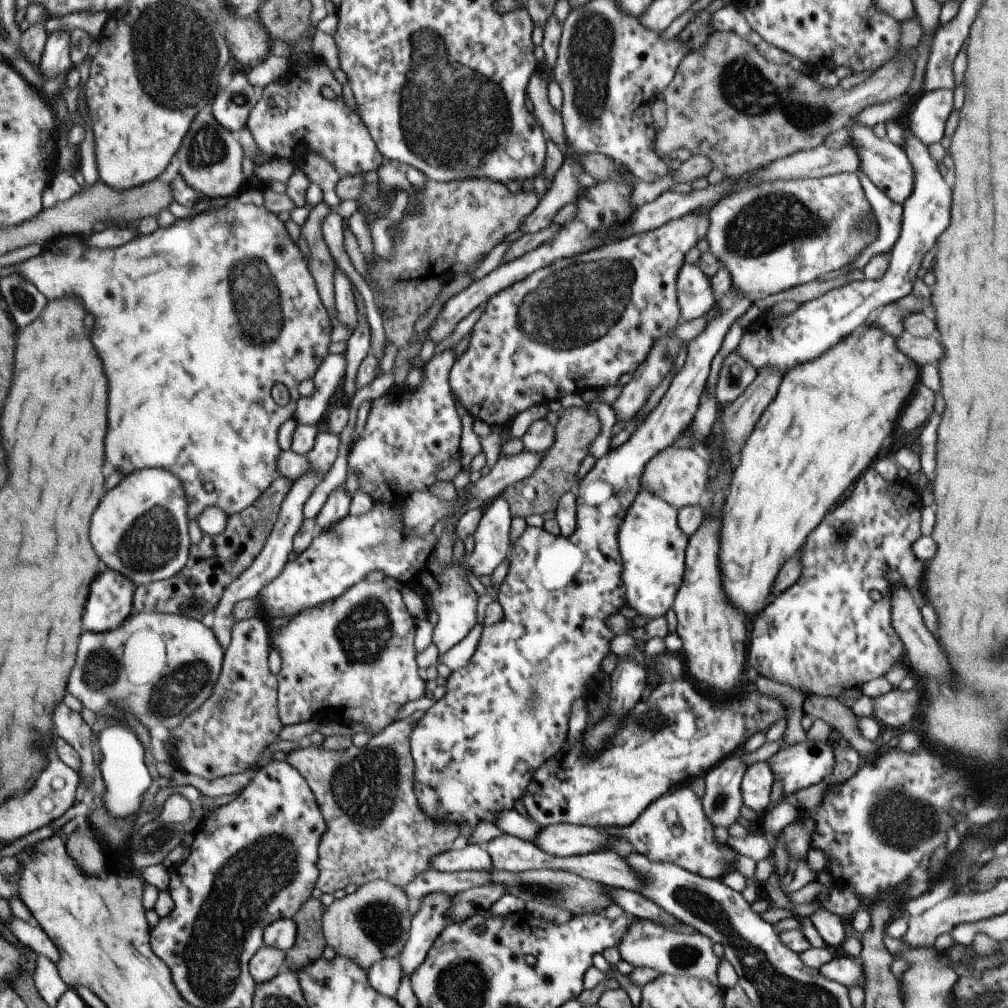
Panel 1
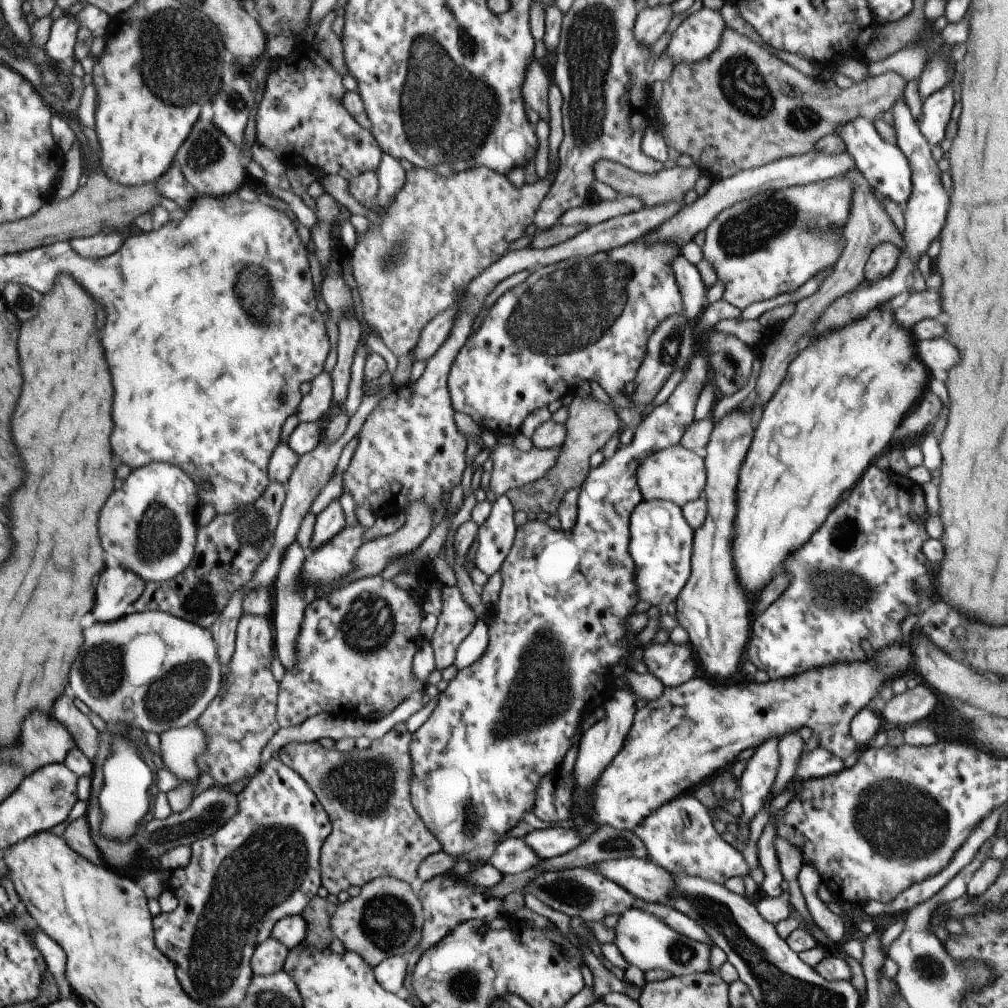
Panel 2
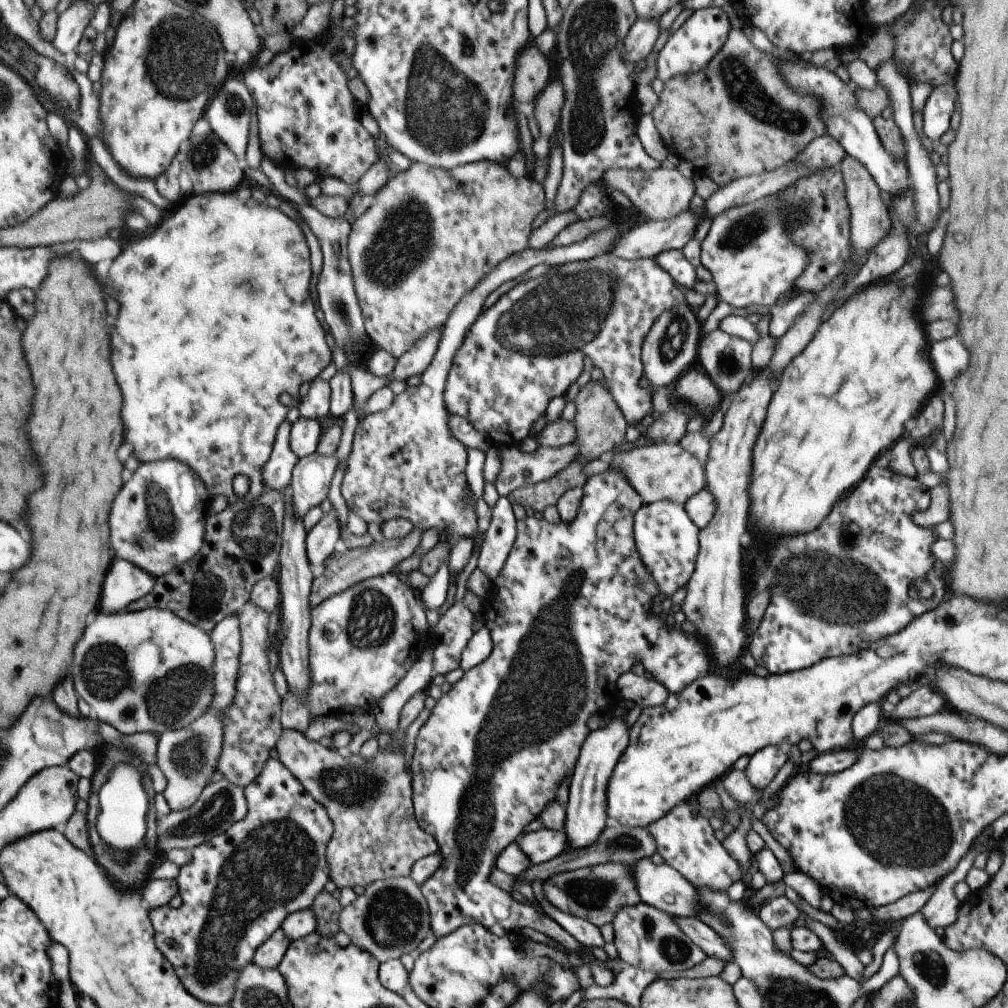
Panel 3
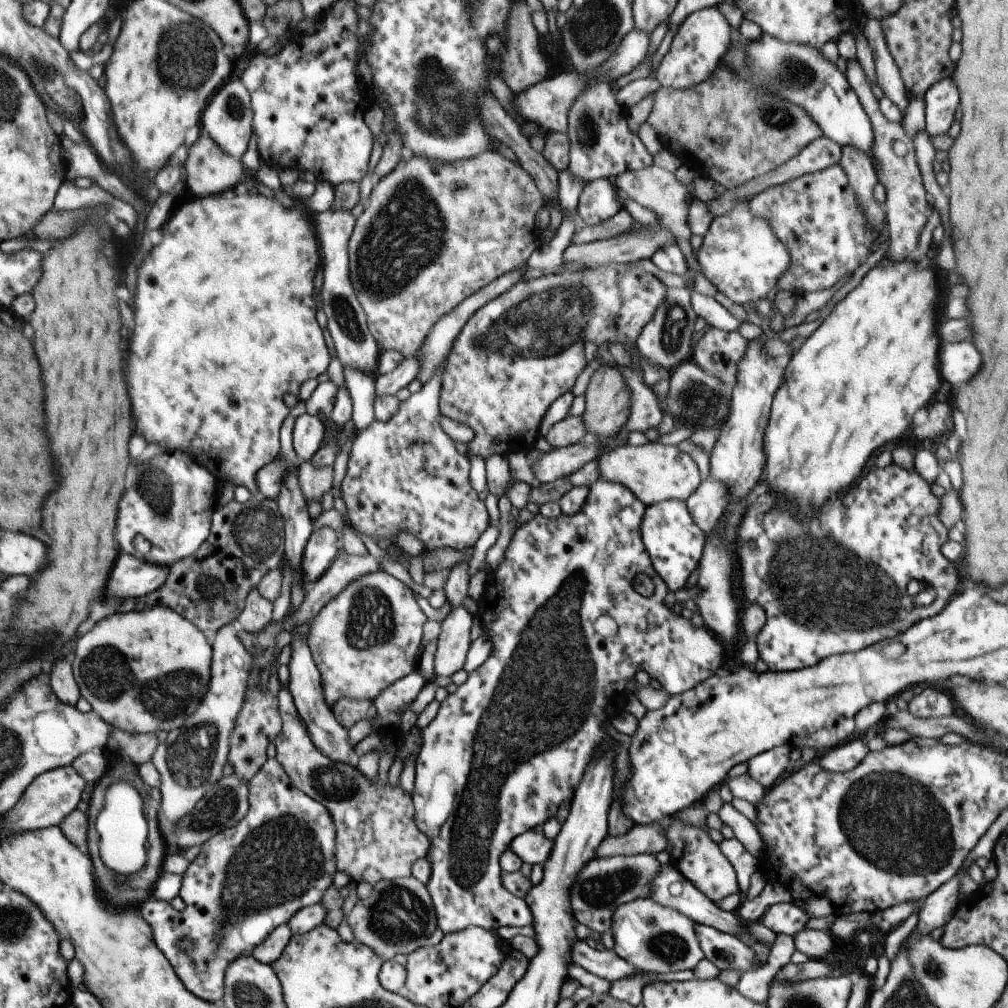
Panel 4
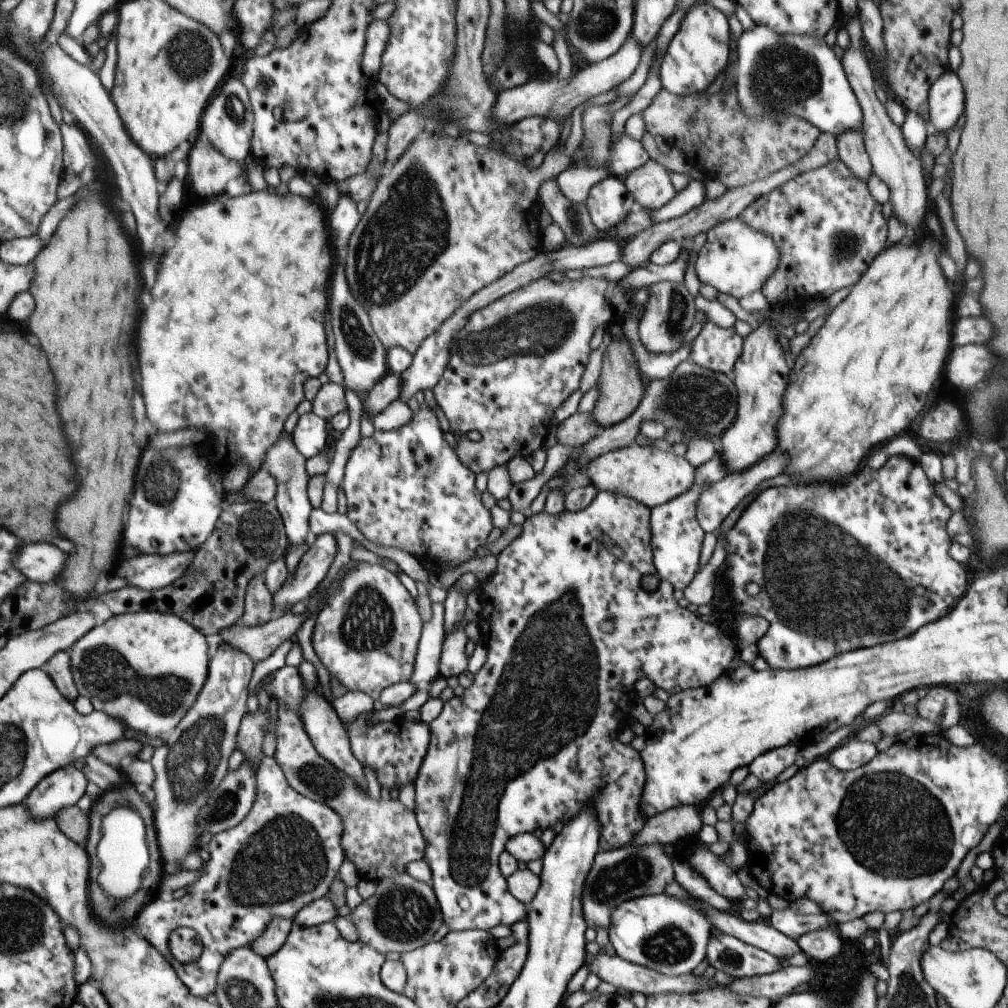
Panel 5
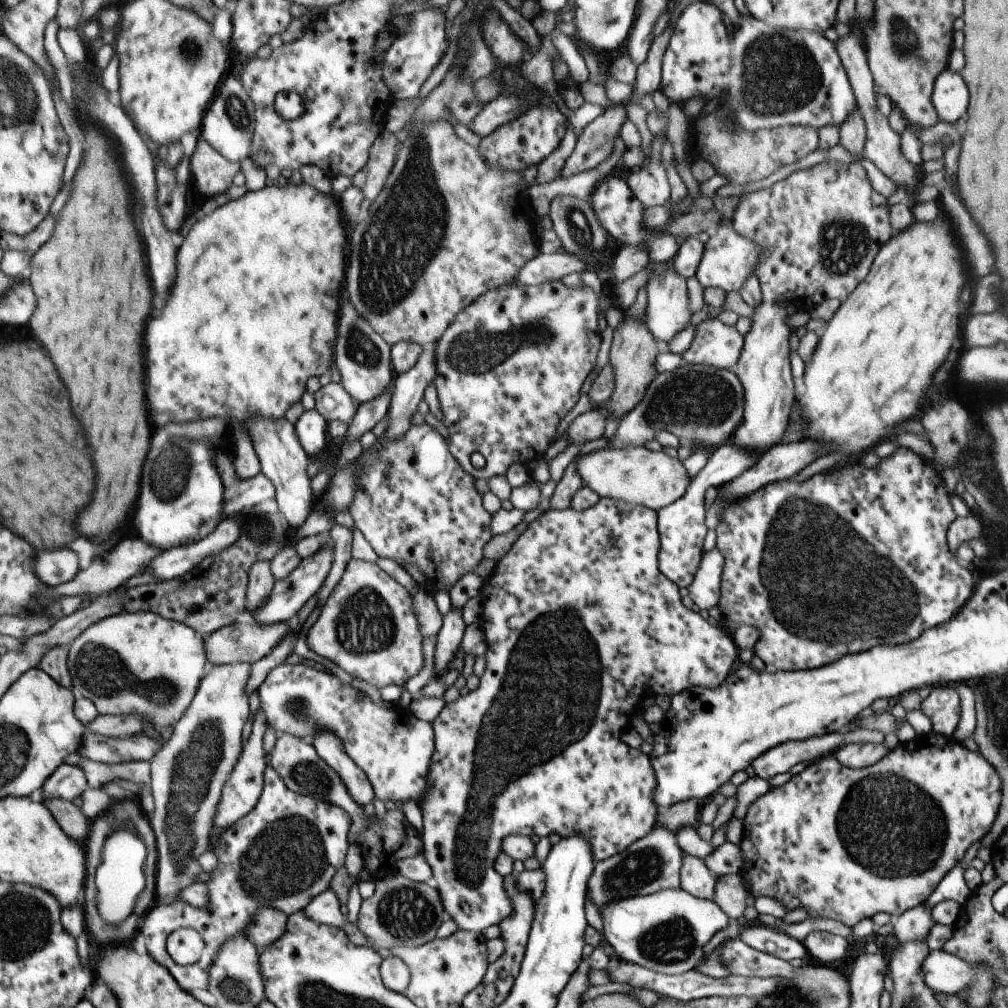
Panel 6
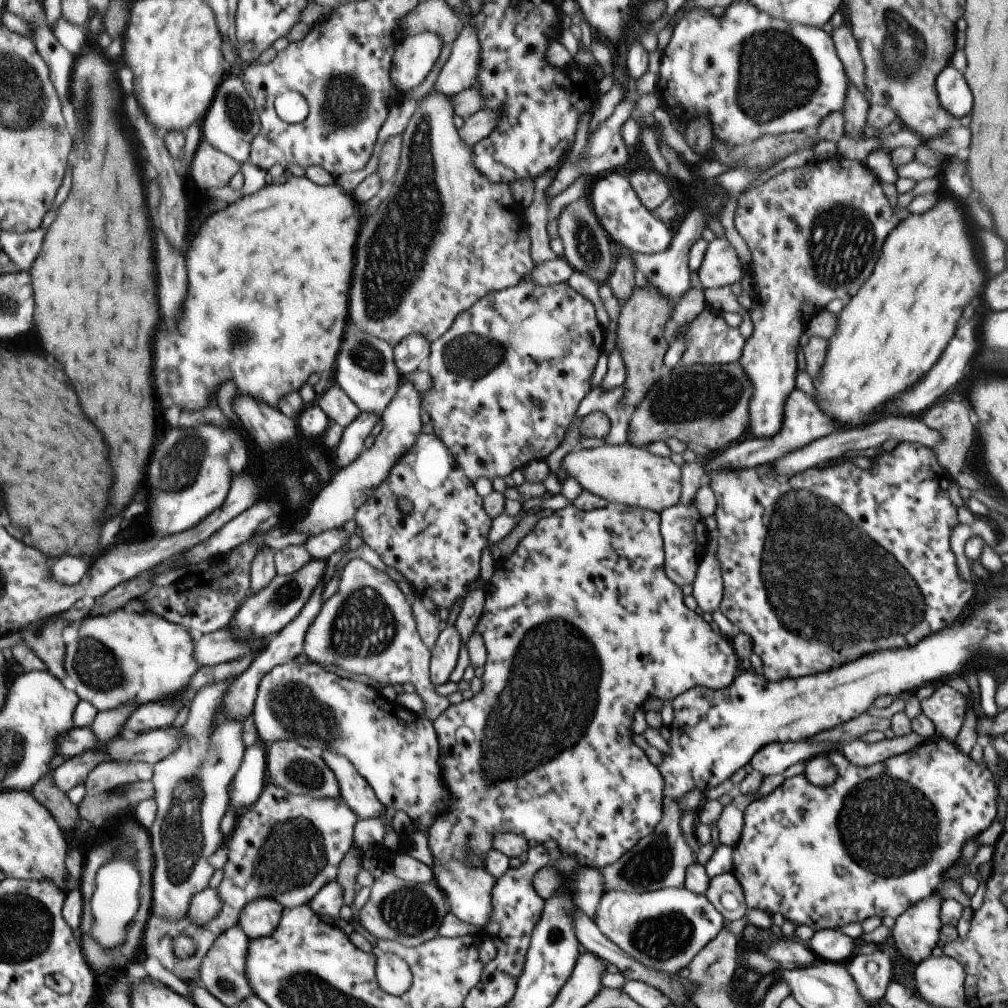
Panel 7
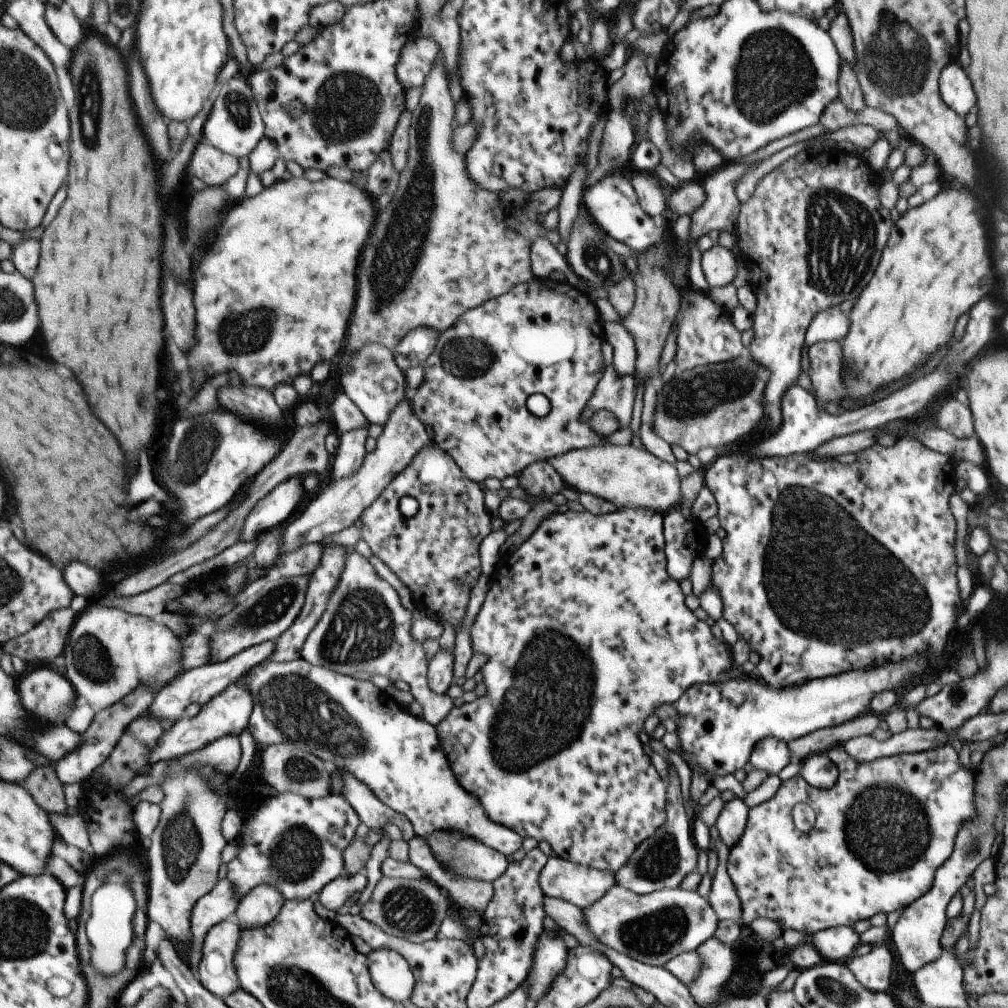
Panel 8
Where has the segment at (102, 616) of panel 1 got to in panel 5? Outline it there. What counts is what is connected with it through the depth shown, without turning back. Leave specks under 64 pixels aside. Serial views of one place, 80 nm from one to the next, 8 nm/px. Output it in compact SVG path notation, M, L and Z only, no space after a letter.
M196 550L131 558L123 564L123 568L119 568L117 574L121 574L131 587L152 591L171 584L172 580L183 575Z

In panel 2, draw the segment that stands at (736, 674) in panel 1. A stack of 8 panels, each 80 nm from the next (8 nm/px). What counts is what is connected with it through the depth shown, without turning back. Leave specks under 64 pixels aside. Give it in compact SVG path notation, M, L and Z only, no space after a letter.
M745 408L733 410L713 425L705 446L705 458L702 459L706 473L703 498L707 515L701 527L693 532L689 556L690 574L675 598L677 622L687 632L687 642L697 668L701 666L703 672L711 678L727 678L735 672L749 636L747 600L737 584L729 546L733 542L731 536L737 474L753 438L751 422L751 410Z

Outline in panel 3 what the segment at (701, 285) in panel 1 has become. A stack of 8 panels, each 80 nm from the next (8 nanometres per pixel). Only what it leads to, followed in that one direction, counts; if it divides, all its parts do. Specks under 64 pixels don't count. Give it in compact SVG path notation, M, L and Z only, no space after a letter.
M671 249L654 256L657 267L662 268L677 285L690 291L694 287L696 272L691 264L683 257L682 250Z

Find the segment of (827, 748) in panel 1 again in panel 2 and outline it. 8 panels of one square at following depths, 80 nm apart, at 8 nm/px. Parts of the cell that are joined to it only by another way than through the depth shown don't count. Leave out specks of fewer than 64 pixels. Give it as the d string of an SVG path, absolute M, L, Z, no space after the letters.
M817 746L812 751L803 751L797 756L797 764L793 764L792 780L804 783L807 780L825 779L827 776L836 775L842 769L841 758Z

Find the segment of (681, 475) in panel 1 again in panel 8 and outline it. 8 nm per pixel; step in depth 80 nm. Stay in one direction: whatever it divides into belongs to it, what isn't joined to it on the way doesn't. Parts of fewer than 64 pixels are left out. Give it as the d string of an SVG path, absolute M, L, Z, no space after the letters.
M605 444L573 449L547 461L561 475L565 485L578 493L602 498L618 508L629 506L662 513L679 506L681 484L675 467L657 459L646 449L638 450L630 444Z

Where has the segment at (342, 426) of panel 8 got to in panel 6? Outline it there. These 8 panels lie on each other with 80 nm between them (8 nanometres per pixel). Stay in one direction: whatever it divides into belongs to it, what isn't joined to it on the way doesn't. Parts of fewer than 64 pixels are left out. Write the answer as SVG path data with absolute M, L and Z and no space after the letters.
M338 383L320 386L314 392L314 409L328 422L348 423L356 414L356 404Z

